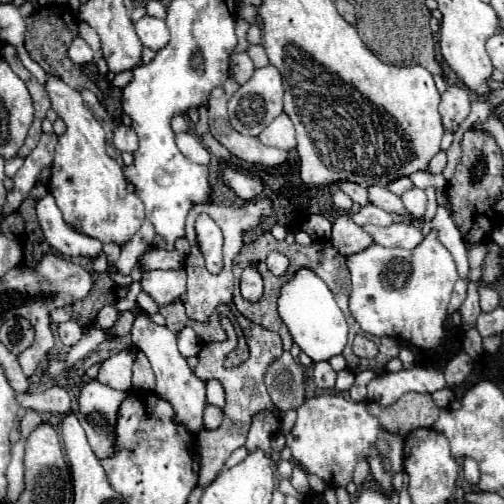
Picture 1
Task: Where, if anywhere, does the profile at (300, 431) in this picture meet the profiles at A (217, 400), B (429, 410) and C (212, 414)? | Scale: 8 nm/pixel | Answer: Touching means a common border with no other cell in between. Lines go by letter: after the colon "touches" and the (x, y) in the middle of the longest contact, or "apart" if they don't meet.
A: apart
B: touches (374, 415)
C: apart

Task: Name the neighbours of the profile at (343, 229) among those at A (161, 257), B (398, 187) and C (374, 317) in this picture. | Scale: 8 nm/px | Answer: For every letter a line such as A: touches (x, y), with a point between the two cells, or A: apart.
A: apart
B: apart
C: touches (360, 250)

